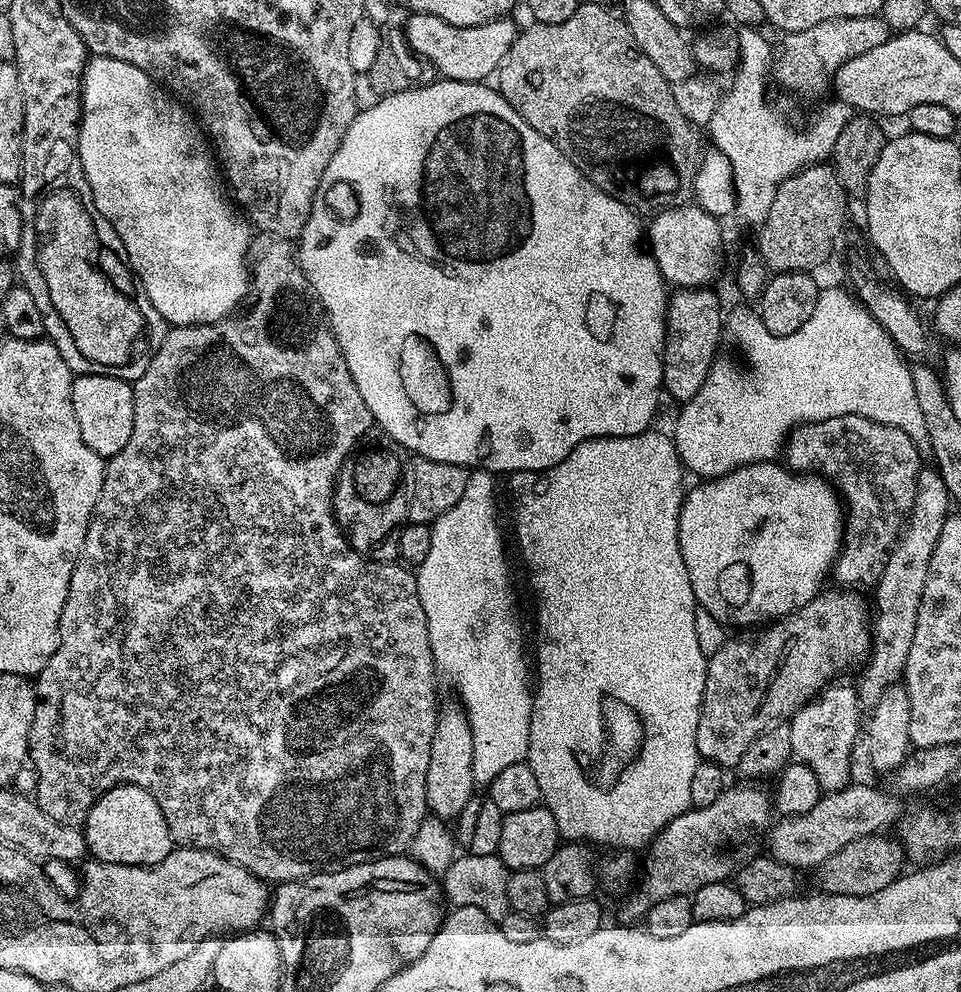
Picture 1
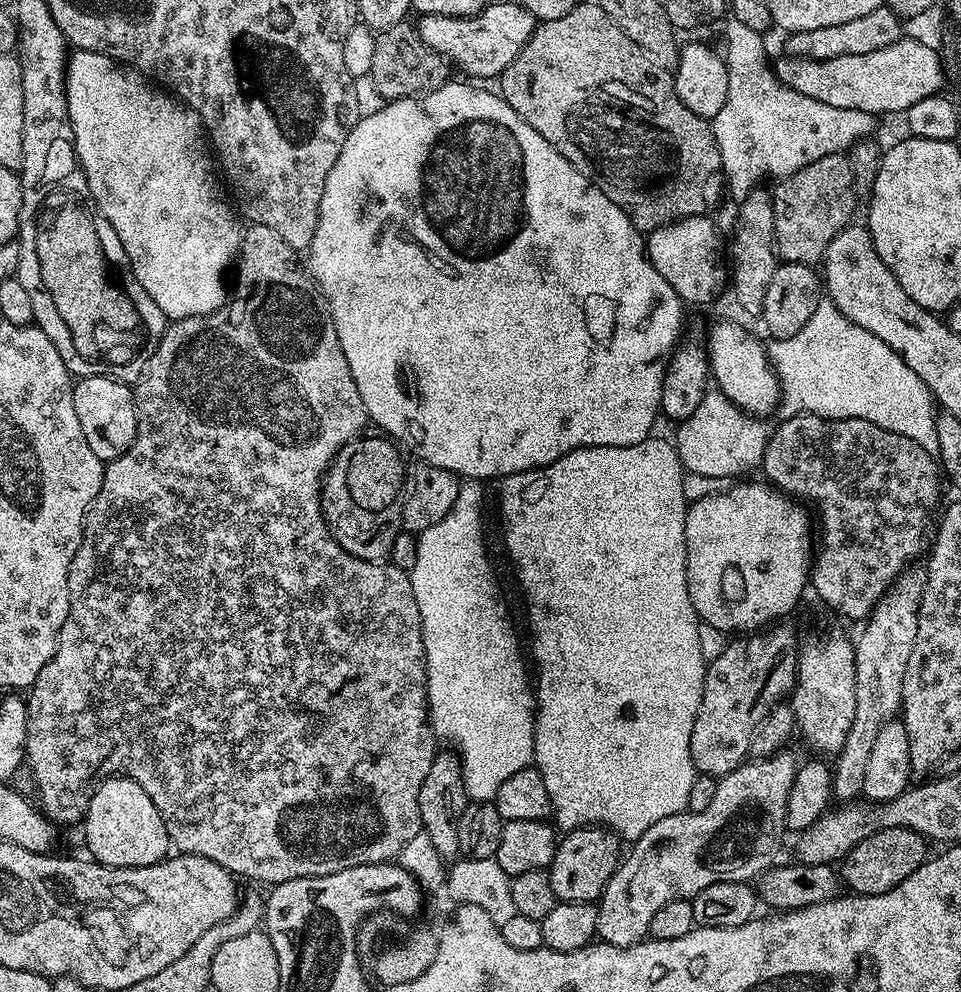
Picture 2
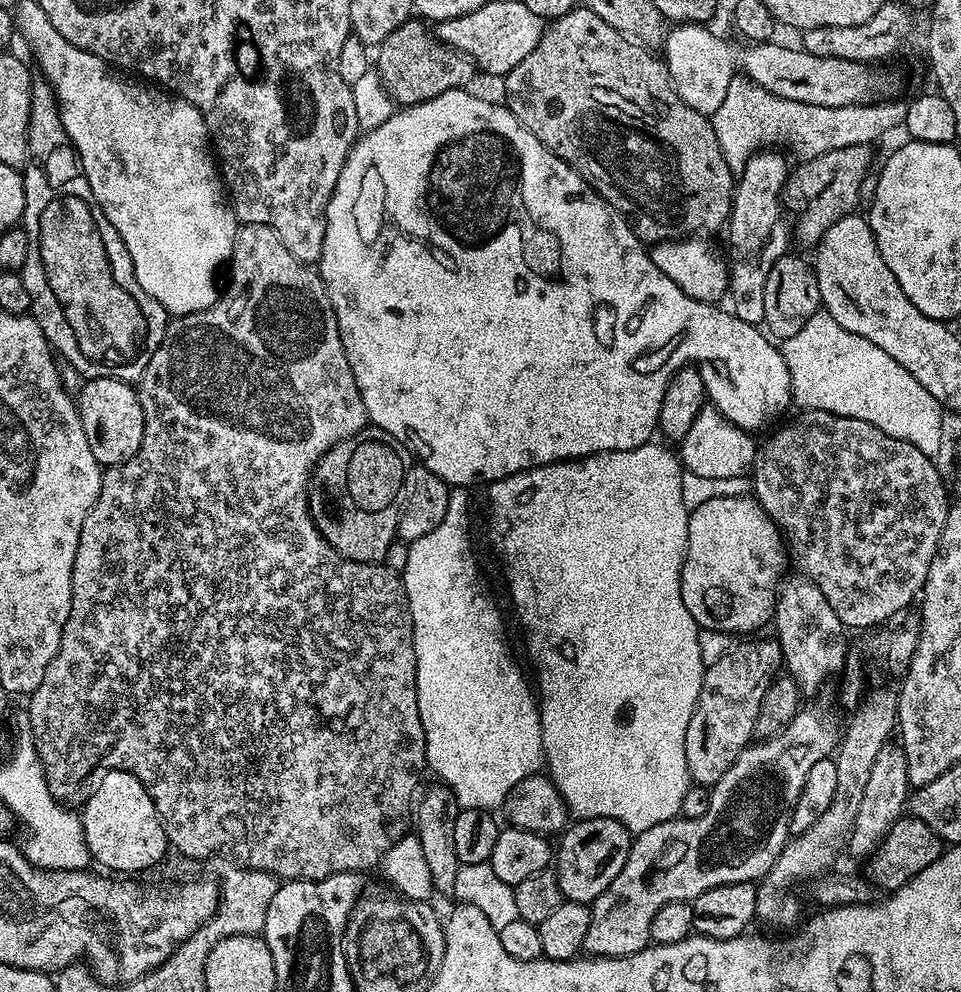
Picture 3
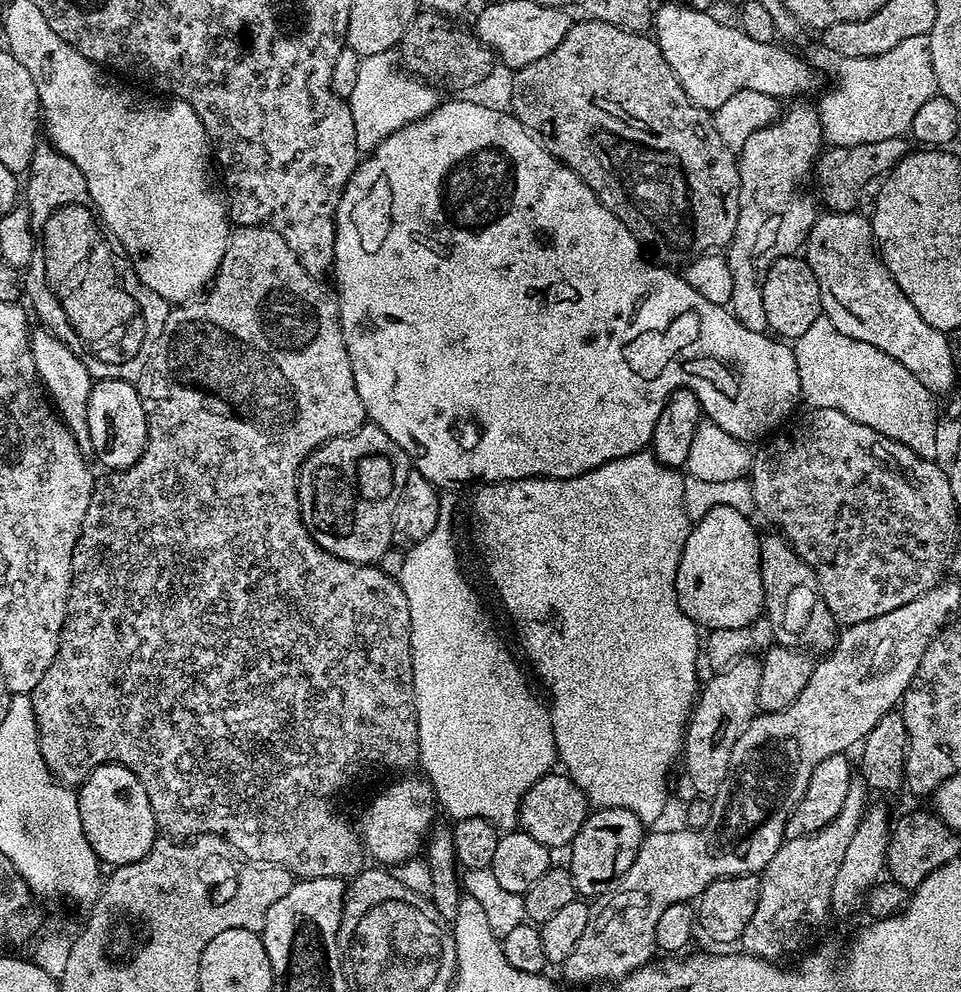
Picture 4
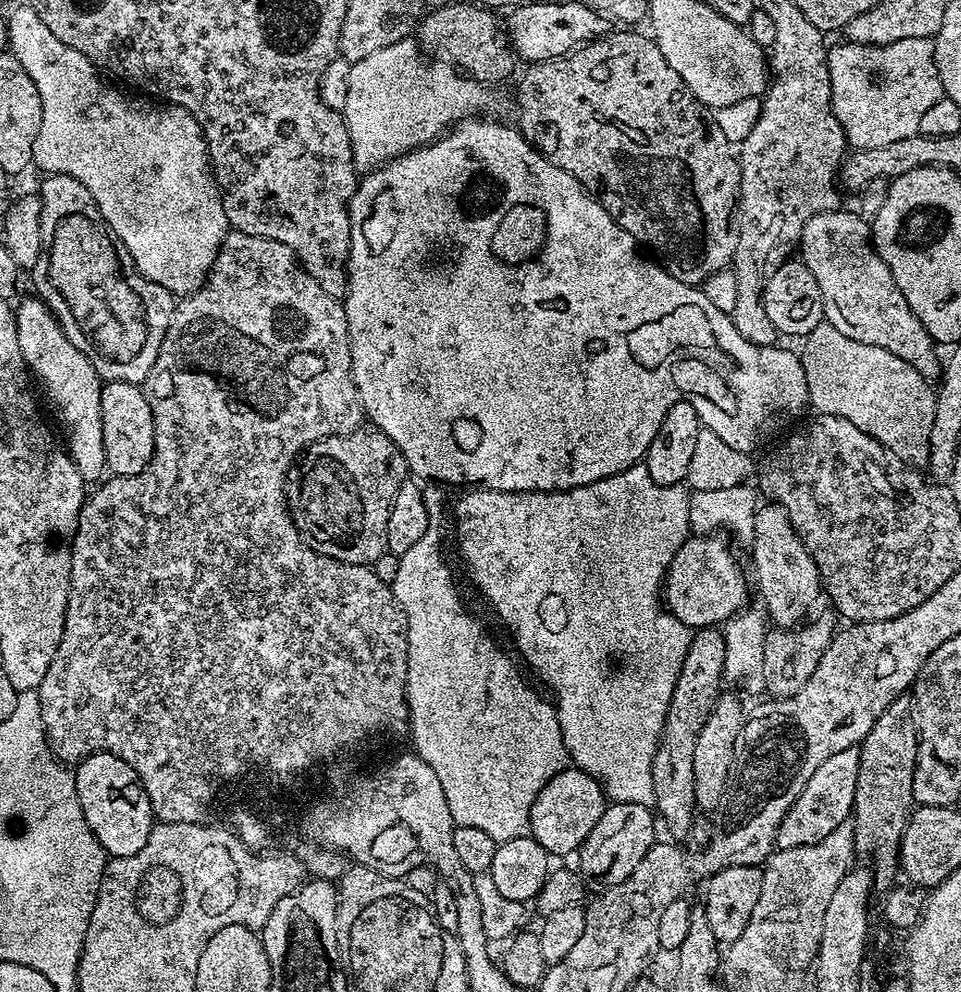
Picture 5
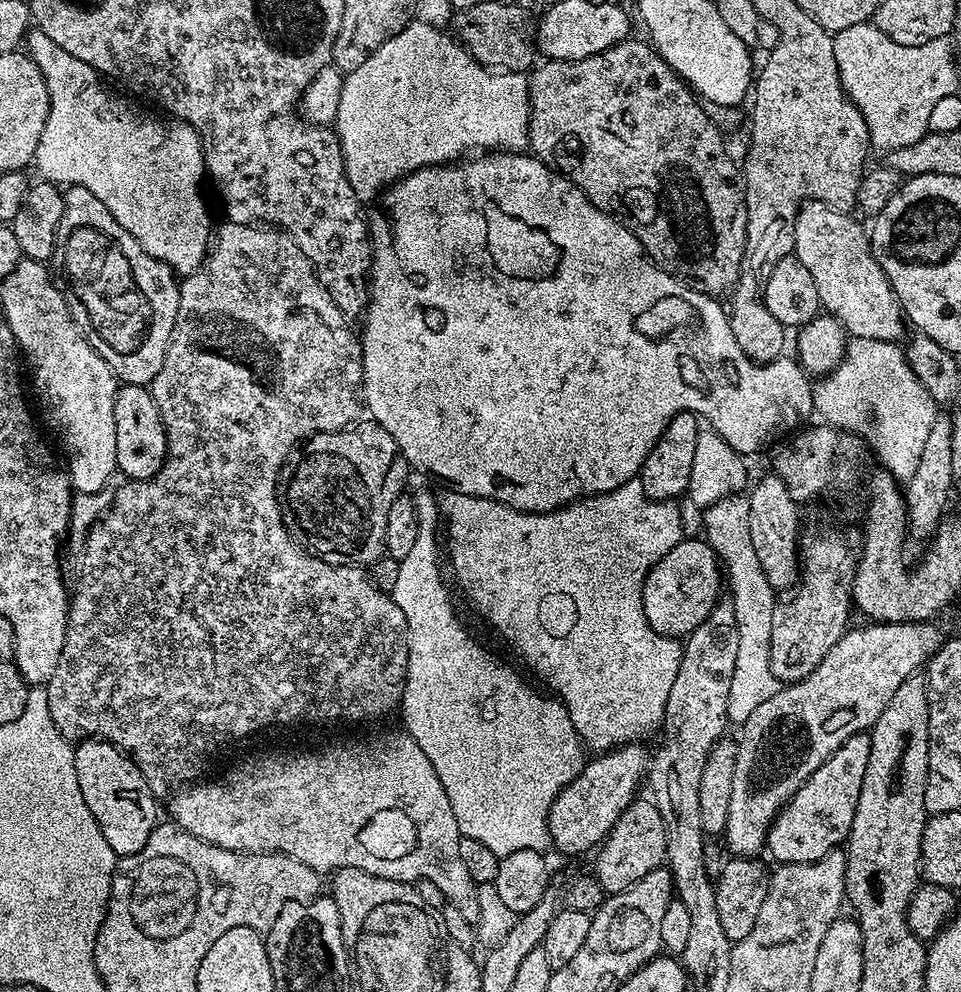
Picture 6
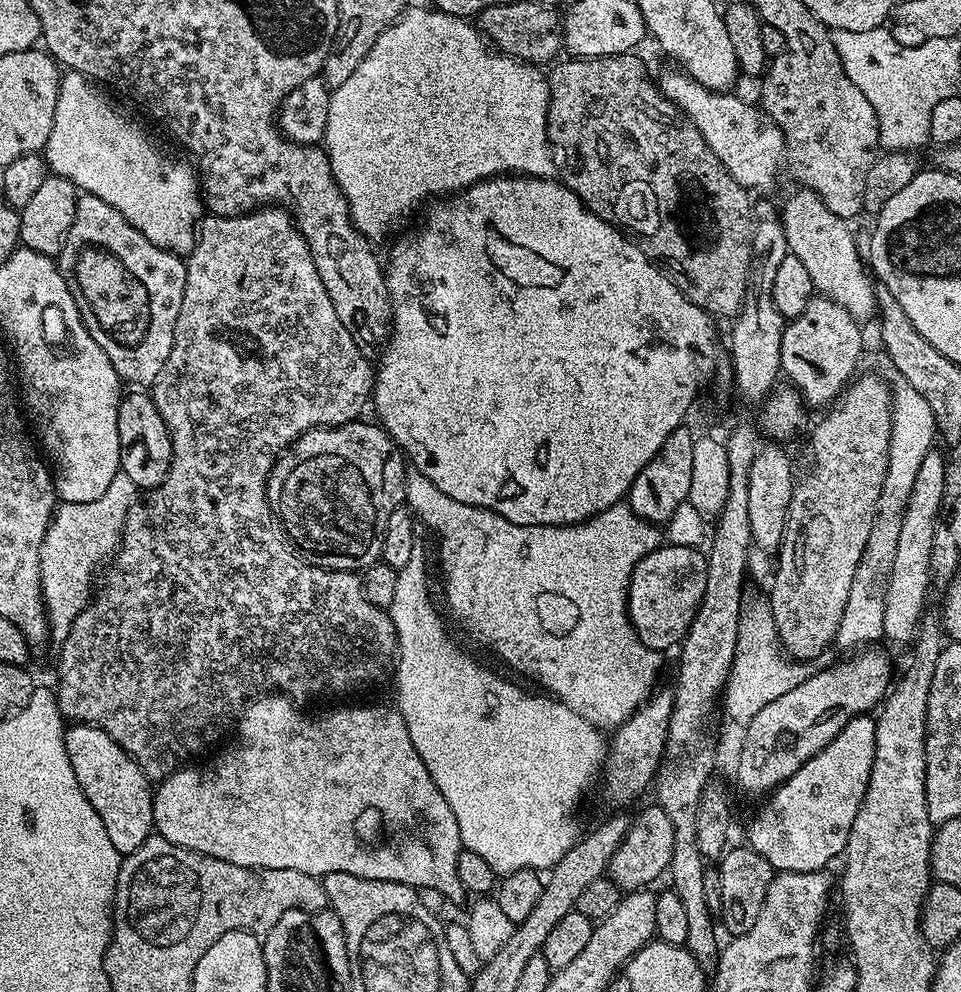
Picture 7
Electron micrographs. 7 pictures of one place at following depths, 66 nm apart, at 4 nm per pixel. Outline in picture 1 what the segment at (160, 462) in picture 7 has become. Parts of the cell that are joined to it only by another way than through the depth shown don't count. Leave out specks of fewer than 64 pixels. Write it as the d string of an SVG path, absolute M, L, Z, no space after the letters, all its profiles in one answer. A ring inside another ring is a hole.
M102 374L77 375L72 381L72 405L78 430L82 430L82 442L94 454L110 458L130 442L130 430L134 430L134 398L129 381Z

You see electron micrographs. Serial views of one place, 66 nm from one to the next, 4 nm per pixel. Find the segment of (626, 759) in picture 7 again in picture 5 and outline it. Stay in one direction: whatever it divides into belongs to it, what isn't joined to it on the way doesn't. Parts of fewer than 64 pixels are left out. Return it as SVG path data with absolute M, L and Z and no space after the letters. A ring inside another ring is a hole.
M569 766L552 778L536 796L530 810L530 836L547 850L549 857L579 853L594 826L598 826L605 807L604 787L581 768Z

